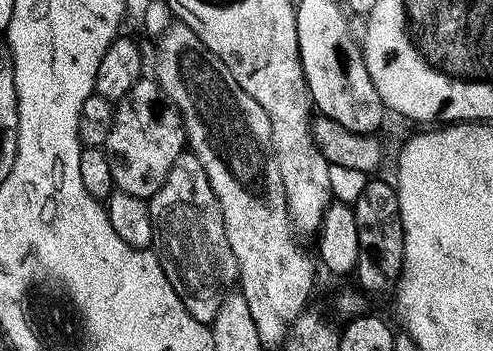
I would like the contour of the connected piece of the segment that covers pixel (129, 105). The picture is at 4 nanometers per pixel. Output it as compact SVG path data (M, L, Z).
M138 79L131 87L131 91L127 91L127 95L123 95L123 99L119 99L119 103L112 109L107 135L103 135L99 152L103 159L103 167L107 167L107 175L111 178L113 192L120 198L140 202L157 186L159 179L163 179L167 165L179 152L178 126L167 103L163 103L163 95L159 95L159 91L155 91L155 87L150 85L148 80Z

